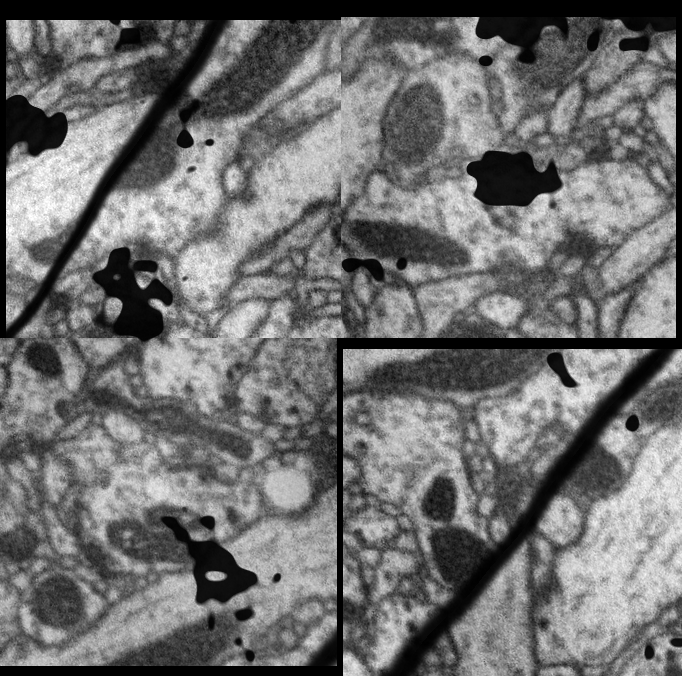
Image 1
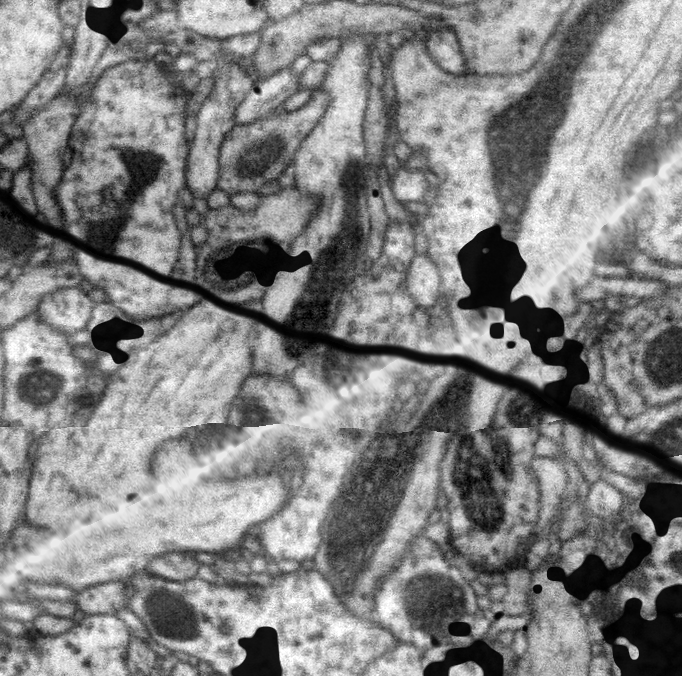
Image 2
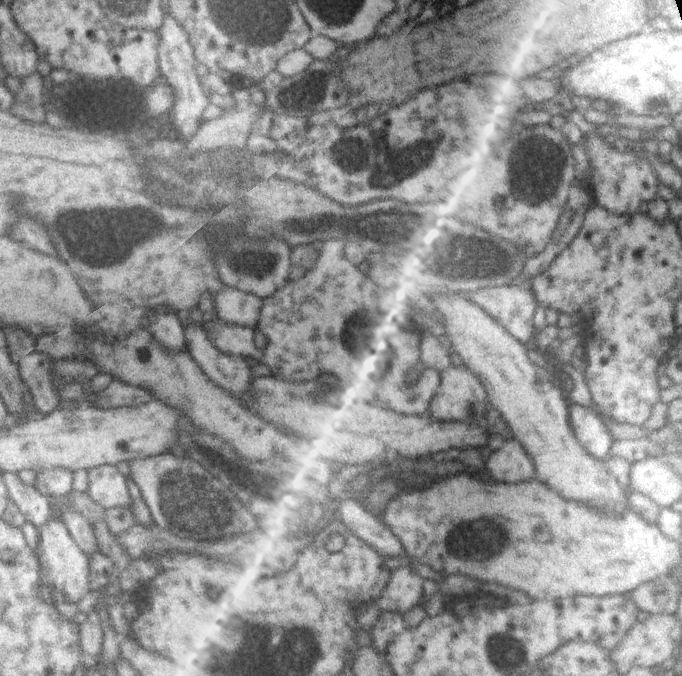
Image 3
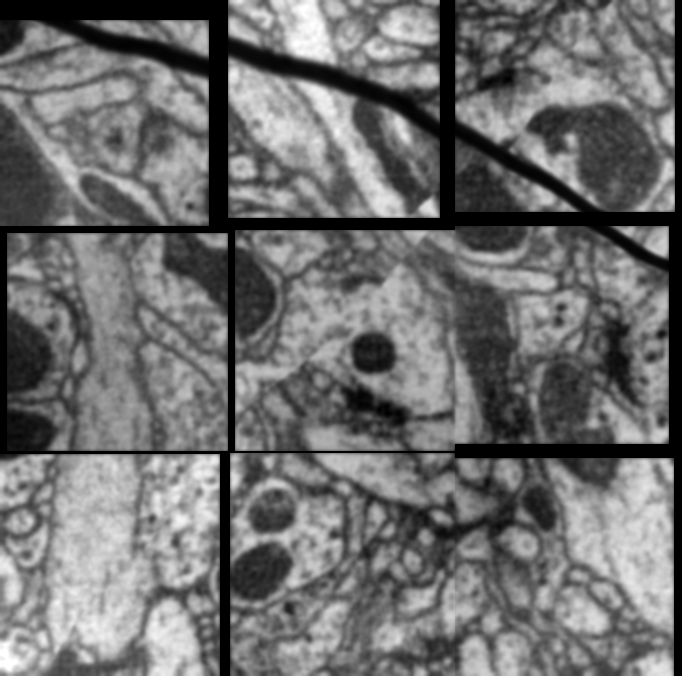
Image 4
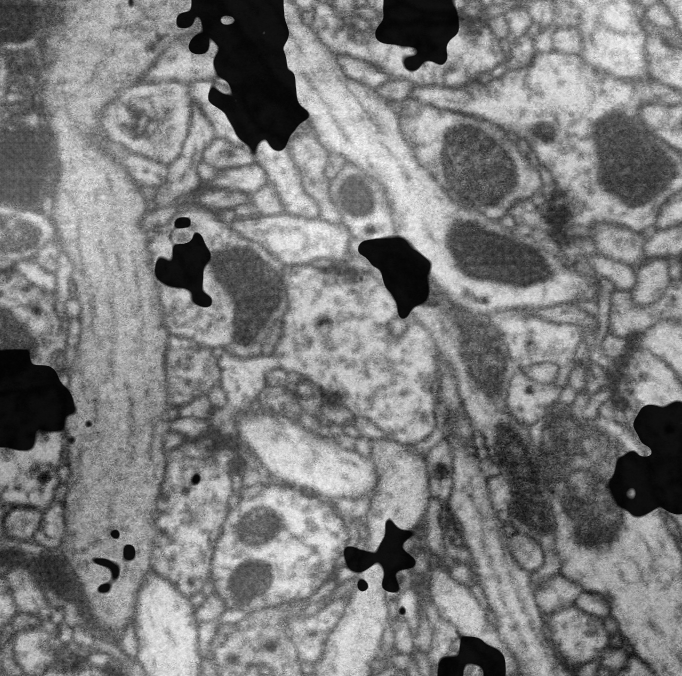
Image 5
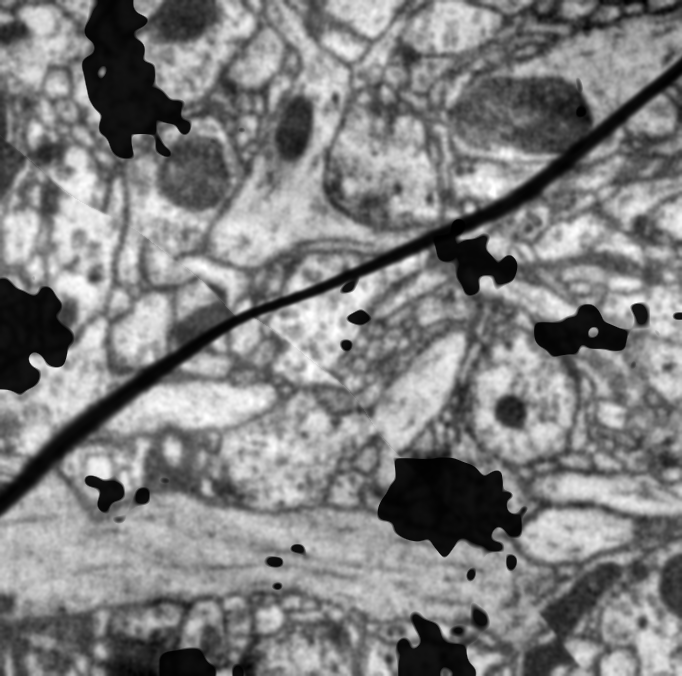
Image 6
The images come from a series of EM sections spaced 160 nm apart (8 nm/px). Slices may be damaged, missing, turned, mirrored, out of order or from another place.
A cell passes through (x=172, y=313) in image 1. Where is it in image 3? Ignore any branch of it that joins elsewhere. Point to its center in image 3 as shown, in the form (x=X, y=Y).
(x=167, y=329)

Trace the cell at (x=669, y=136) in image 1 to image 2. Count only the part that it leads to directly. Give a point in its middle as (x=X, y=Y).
(x=219, y=18)

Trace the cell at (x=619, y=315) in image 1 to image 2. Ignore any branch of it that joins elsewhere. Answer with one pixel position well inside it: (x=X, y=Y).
(x=43, y=94)

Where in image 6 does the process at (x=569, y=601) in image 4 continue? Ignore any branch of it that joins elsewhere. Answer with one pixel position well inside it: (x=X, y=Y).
(x=650, y=114)

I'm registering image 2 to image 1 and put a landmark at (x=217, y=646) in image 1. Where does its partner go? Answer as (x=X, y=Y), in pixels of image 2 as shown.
(x=375, y=463)

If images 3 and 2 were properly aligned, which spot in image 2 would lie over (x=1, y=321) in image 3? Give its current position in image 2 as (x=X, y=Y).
(x=477, y=5)

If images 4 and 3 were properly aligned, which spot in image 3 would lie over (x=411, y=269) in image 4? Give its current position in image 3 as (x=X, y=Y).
(x=303, y=401)

